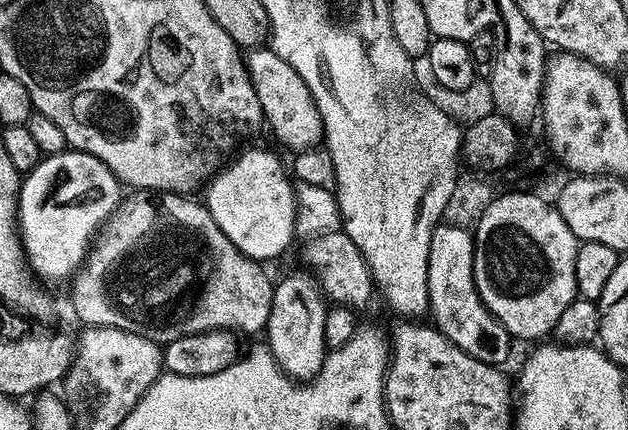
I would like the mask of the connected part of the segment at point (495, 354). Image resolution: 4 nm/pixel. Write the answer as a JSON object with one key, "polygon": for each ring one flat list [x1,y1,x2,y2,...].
{"polygon":[[448,222,434,228,428,257,429,314,433,326,476,361,499,365,510,355,512,336,487,309,474,284,474,237,465,227]]}

